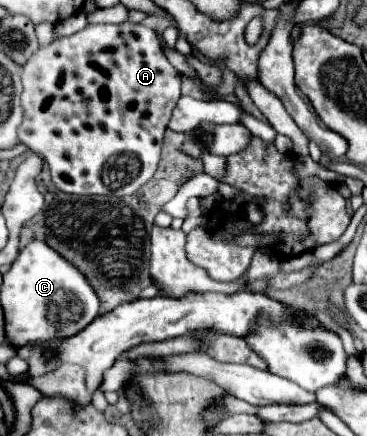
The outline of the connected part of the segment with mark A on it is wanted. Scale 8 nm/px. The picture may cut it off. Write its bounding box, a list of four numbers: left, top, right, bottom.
[18,23,182,197]

